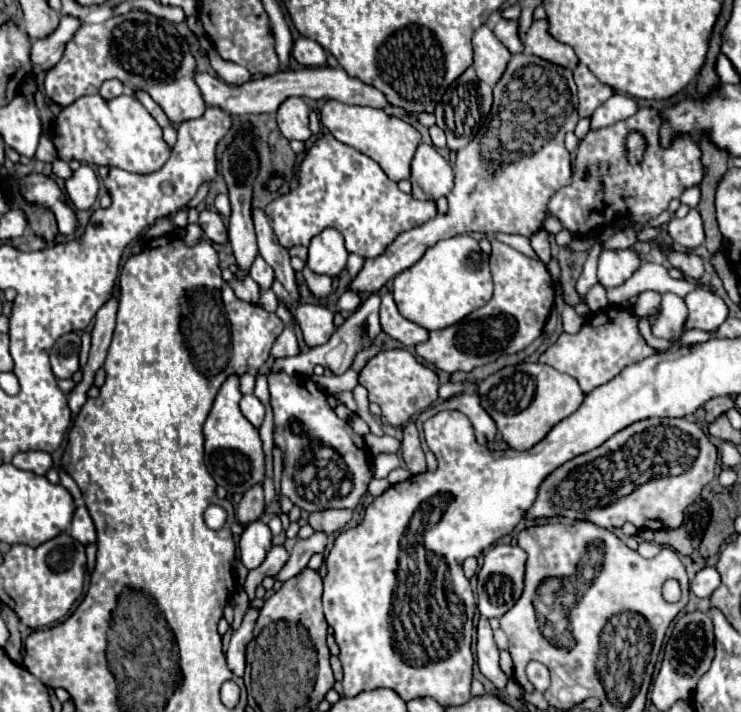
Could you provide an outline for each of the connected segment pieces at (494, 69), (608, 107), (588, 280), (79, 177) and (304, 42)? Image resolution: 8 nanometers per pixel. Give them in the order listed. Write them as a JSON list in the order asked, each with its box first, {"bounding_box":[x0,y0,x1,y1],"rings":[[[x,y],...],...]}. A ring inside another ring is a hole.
[{"bounding_box":[472,26,512,86],"rings":[[[480,26],[474,32],[472,46],[474,46],[474,70],[476,70],[478,78],[484,80],[486,84],[494,86],[502,78],[502,72],[506,70],[506,64],[512,54],[492,34],[492,30],[488,26]]]},{"bounding_box":[590,94,638,130],"rings":[[[614,94],[606,104],[602,104],[592,116],[590,116],[590,130],[600,130],[606,126],[616,124],[618,120],[630,118],[634,112],[638,112],[638,104],[634,98],[624,94]]]},{"bounding_box":[576,240,602,302],"rings":[[[596,240],[592,244],[592,248],[588,250],[588,258],[586,258],[586,264],[584,264],[584,270],[582,270],[582,276],[578,278],[578,284],[576,284],[576,290],[578,290],[578,296],[580,300],[584,302],[584,294],[598,282],[597,278],[597,264],[598,254],[602,250],[602,244]]]},{"bounding_box":[66,164,98,210],"rings":[[[82,164],[72,174],[72,178],[66,180],[66,192],[78,210],[88,210],[98,198],[98,176],[96,176],[96,172],[90,166]]]},{"bounding_box":[292,38,326,68],"rings":[[[298,38],[294,42],[292,56],[296,58],[298,64],[310,66],[310,68],[318,68],[318,66],[326,64],[326,52],[324,52],[324,48],[318,42],[310,40],[310,38]]]}]

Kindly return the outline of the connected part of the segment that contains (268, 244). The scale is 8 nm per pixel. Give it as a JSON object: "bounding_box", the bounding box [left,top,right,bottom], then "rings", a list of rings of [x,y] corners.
{"bounding_box":[252,208,300,302],"rings":[[[254,208],[252,210],[252,218],[254,218],[254,226],[256,226],[260,256],[272,266],[272,270],[276,274],[276,280],[282,282],[282,286],[288,290],[290,298],[294,302],[300,302],[296,276],[294,276],[292,266],[290,266],[288,250],[278,244],[278,238],[274,236],[274,230],[272,230],[272,226],[270,226],[270,222],[268,222],[268,218],[266,218],[266,214],[262,210]]]}

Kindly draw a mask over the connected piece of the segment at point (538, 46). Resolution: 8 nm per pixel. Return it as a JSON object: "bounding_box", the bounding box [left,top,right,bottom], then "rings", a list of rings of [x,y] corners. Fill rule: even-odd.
{"bounding_box":[526,20,578,68],"rings":[[[548,20],[532,22],[532,26],[526,34],[526,46],[530,46],[532,54],[542,56],[544,60],[550,60],[554,64],[562,64],[562,66],[570,66],[570,68],[574,68],[574,64],[578,64],[574,50],[550,36]]]}

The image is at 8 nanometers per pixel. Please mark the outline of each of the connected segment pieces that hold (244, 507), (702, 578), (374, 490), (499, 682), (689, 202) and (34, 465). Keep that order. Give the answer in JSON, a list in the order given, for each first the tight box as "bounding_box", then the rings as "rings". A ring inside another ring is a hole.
[{"bounding_box":[236,488,264,526],"rings":[[[250,488],[242,502],[238,504],[236,518],[242,526],[248,526],[250,522],[258,520],[264,514],[264,490],[262,488]]]},{"bounding_box":[690,566,720,598],"rings":[[[706,566],[706,568],[702,568],[702,570],[696,574],[696,578],[694,578],[692,584],[690,584],[690,590],[692,590],[698,598],[708,598],[718,586],[720,586],[720,574],[718,574],[718,570],[712,568],[712,566]]]},{"bounding_box":[368,456,390,497],"rings":[[[374,456],[374,458],[371,457],[370,470],[372,472],[372,479],[368,485],[368,492],[372,496],[377,497],[390,487],[390,483],[388,482],[387,479],[377,479],[374,476],[374,473],[375,473],[374,460],[375,460],[375,456]],[[372,466],[374,466],[374,470],[372,470]]]},{"bounding_box":[476,618,506,688],"rings":[[[480,618],[478,622],[478,648],[476,648],[476,660],[480,672],[496,686],[496,688],[506,688],[506,674],[498,666],[498,648],[492,636],[492,628],[486,618]]]},{"bounding_box":[680,186,700,208],"rings":[[[698,186],[686,188],[686,192],[680,196],[680,202],[686,204],[686,206],[690,206],[690,208],[696,208],[698,200],[700,200],[700,188]]]},{"bounding_box":[12,452,52,474],"rings":[[[20,452],[12,458],[12,464],[34,474],[46,474],[52,468],[52,458],[48,452]]]}]

